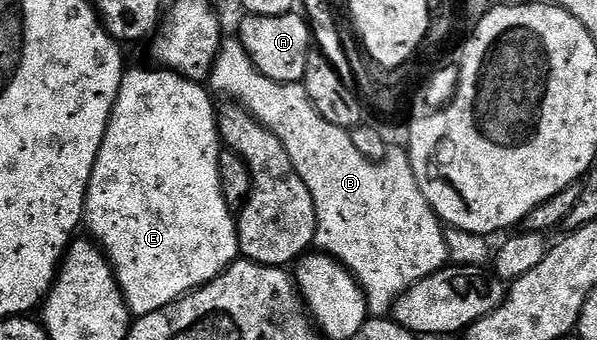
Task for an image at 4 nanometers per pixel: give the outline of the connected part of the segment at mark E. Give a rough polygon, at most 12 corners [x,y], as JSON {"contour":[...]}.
{"contour":[[130,66],[84,226],[137,317],[239,258],[214,96]]}

